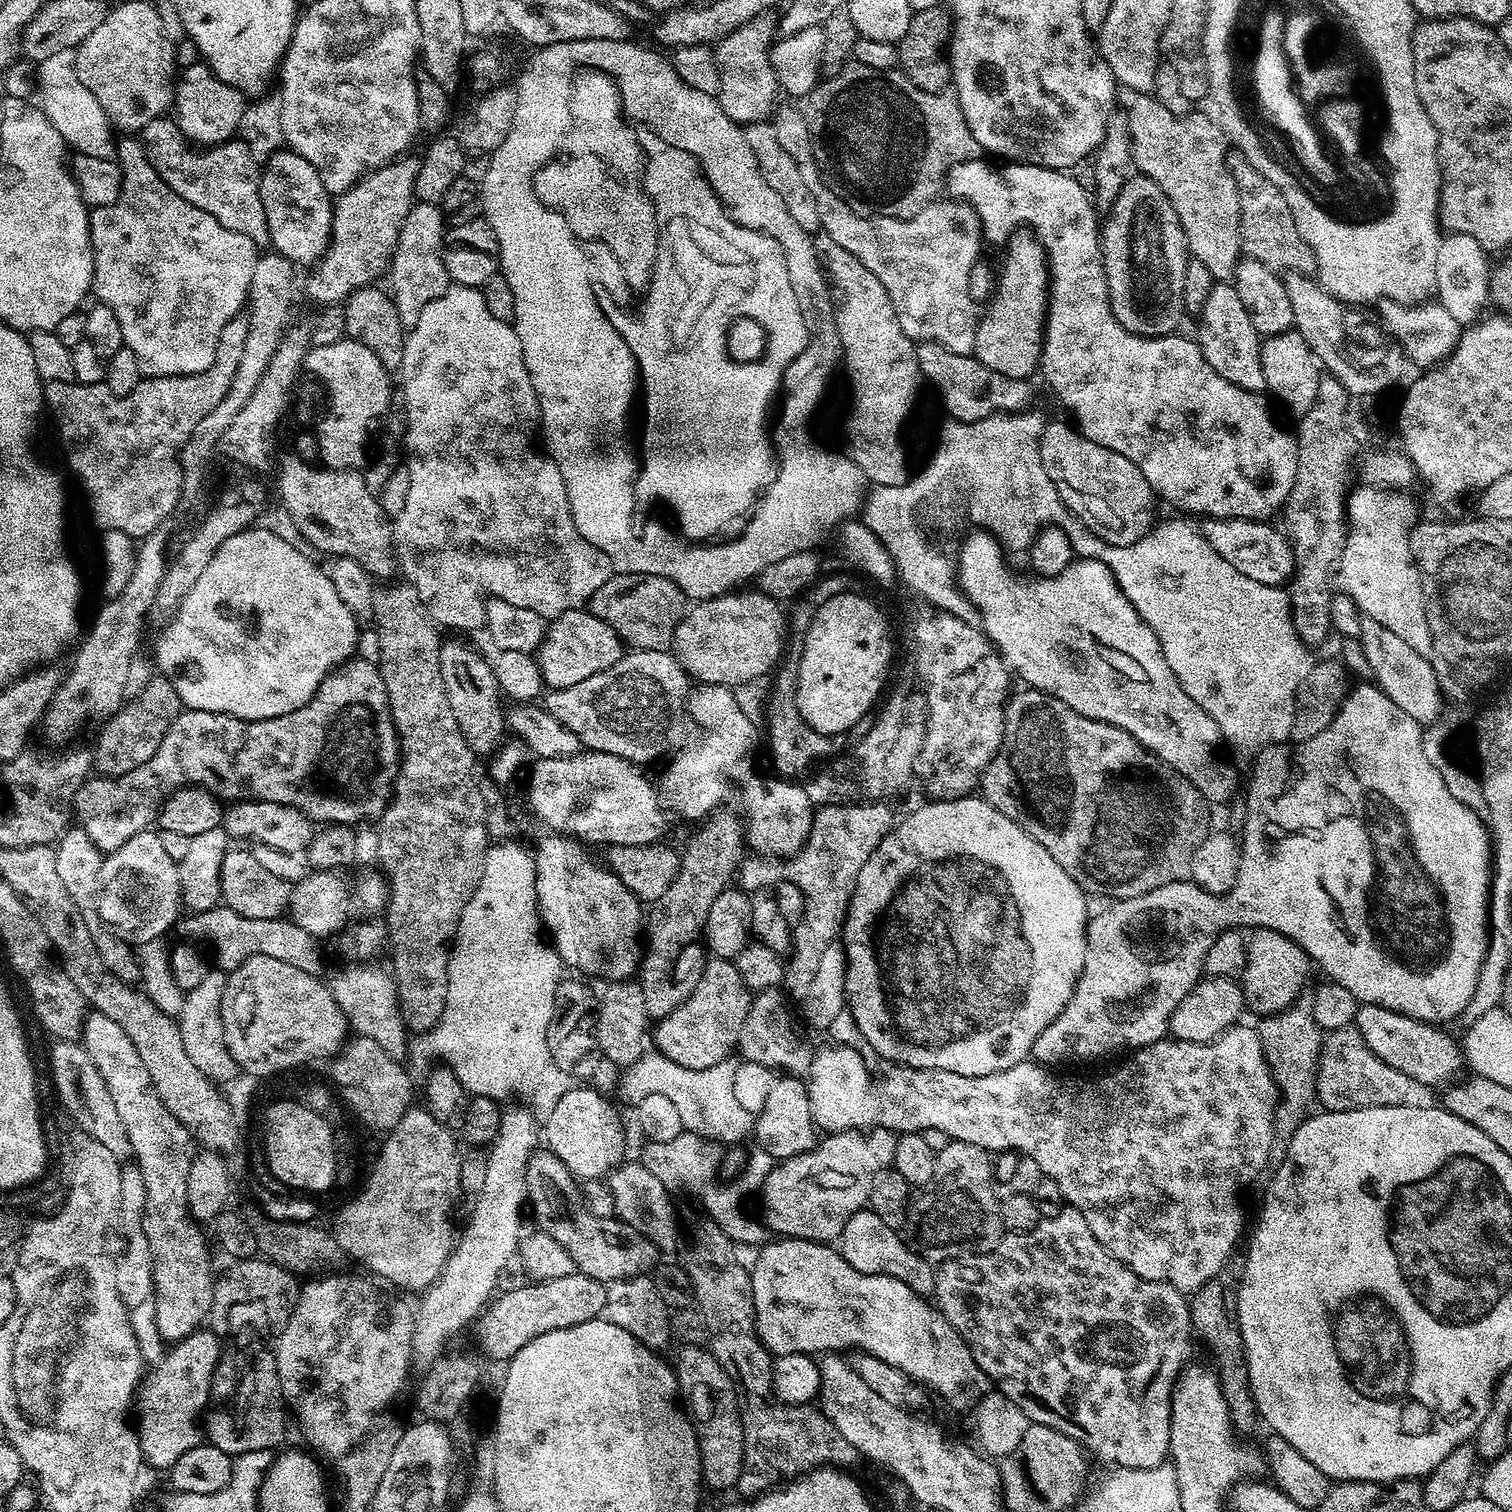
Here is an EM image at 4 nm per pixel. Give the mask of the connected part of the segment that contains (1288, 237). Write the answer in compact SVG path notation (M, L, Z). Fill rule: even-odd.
M1235 161L1233 172L1240 196L1241 253L1279 272L1313 275L1316 259L1310 246L1306 246L1304 239L1297 232L1285 195L1251 163Z

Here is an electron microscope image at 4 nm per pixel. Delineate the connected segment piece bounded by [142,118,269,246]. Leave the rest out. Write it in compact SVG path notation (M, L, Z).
M161 118L144 127L142 140L147 145L148 158L158 170L158 174L170 178L170 183L177 190L184 190L188 179L192 176L192 192L190 199L198 210L206 210L210 218L218 218L226 230L234 230L234 234L244 234L250 242L257 246L267 245L268 227L266 226L266 210L262 206L260 193L260 174L262 166L250 154L250 150L239 138L224 141L222 144L200 150L191 160L188 157L189 145L175 122Z

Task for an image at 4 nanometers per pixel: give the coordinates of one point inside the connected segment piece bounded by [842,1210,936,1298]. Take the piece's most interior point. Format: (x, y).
(869, 1244)

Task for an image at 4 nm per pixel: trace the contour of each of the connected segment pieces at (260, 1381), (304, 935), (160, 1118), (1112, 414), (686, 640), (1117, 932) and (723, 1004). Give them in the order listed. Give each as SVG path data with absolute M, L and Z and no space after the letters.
M240 1348L236 1356L221 1355L216 1363L216 1369L212 1372L210 1399L202 1416L202 1432L207 1443L230 1457L241 1455L244 1451L279 1449L281 1447L279 1444L284 1440L284 1431L288 1428L284 1416L286 1417L286 1405L282 1386L278 1382L275 1351L268 1349L267 1352L264 1348Z
M217 906L205 912L193 912L179 921L181 937L193 941L208 940L212 952L216 955L217 969L230 974L242 962L255 956L278 958L278 962L290 962L290 966L298 966L298 970L319 973L320 948L317 937L311 936L306 930L288 918L271 920L270 918L242 918L242 914L234 914L234 910Z
M89 1011L84 1017L82 1043L90 1062L98 1066L98 1074L102 1074L106 1090L110 1090L110 1098L114 1098L131 1155L136 1155L134 1163L146 1188L140 1217L146 1242L150 1242L158 1334L164 1342L183 1340L209 1319L214 1285L208 1244L200 1229L203 1227L189 1216L186 1202L186 1178L194 1155L193 1133L166 1110L150 1082L146 1066L142 1066L142 1058L138 1058L138 1050L134 1050L134 1042L130 1042L126 1030L122 1030L114 1018Z
M981 158L964 162L948 172L946 188L957 201L967 202L975 210L980 220L980 230L985 241L992 244L1007 245L1014 233L1020 229L1031 230L1036 239L1044 246L1044 253L1048 256L1048 270L1050 273L1050 295L1048 298L1048 319L1044 322L1044 349L1040 355L1039 375L1044 375L1046 383L1052 387L1054 395L1060 399L1060 404L1073 416L1075 427L1090 442L1098 442L1098 446L1106 446L1106 450L1114 450L1122 454L1122 458L1130 458L1138 470L1142 470L1142 478L1150 482L1152 491L1156 493L1161 501L1173 504L1184 512L1193 512L1196 518L1211 518L1214 520L1262 520L1267 521L1272 515L1279 513L1284 505L1288 503L1288 496L1292 493L1292 487L1296 481L1298 470L1298 450L1296 449L1296 438L1291 431L1288 432L1272 417L1265 398L1259 392L1247 392L1232 382L1226 382L1206 358L1202 358L1202 350L1195 339L1188 340L1181 334L1171 336L1136 336L1128 332L1114 318L1108 287L1106 286L1106 270L1104 269L1104 256L1100 253L1100 238L1102 235L1102 224L1098 217L1098 209L1093 197L1072 177L1067 171L1058 168L1043 168L1037 164L1017 164L1015 162L1004 162L987 164L987 159Z
M757 589L748 592L729 592L721 596L716 596L708 600L697 601L686 613L683 619L680 620L678 626L675 628L674 638L672 639L671 653L675 660L687 675L697 683L722 685L724 687L739 688L744 684L748 684L764 675L767 677L774 669L776 664L779 663L783 655L783 646L786 642L786 614L781 610L783 608L781 603L772 596L766 595L764 592Z
M1375 683L1360 684L1349 691L1345 701L1340 705L1338 714L1330 722L1330 726L1326 726L1326 730L1322 730L1322 734L1314 734L1314 738L1309 740L1301 740L1295 745L1296 753L1288 760L1287 743L1272 744L1268 748L1264 748L1260 752L1255 753L1254 760L1256 765L1252 768L1252 781L1248 784L1248 809L1244 812L1244 836L1242 835L1242 851L1240 854L1240 873L1234 882L1234 886L1224 894L1210 894L1206 890L1202 890L1191 879L1182 882L1170 882L1166 886L1158 886L1158 890L1150 890L1146 894L1142 894L1138 898L1126 898L1125 900L1117 900L1108 908L1100 917L1093 919L1090 924L1090 939L1088 941L1088 954L1084 963L1084 973L1080 975L1080 981L1076 984L1076 990L1070 1002L1062 1010L1062 1014L1058 1017L1050 1027L1045 1030L1034 1042L1032 1047L1032 1056L1039 1063L1045 1066L1055 1065L1055 1060L1100 1060L1103 1056L1108 1056L1111 1052L1124 1052L1145 1048L1154 1042L1165 1039L1169 1035L1172 1015L1174 1010L1182 998L1186 998L1186 994L1190 994L1190 990L1202 978L1204 972L1204 959L1206 954L1210 954L1210 946L1214 946L1214 942L1218 942L1218 938L1224 932L1233 930L1252 930L1258 928L1269 928L1270 930L1278 930L1278 934L1286 934L1294 942L1298 942L1298 946L1302 946L1302 950L1308 955L1309 960L1317 969L1321 968L1326 975L1329 976L1333 985L1350 990L1350 994L1354 994L1354 998L1360 1004L1377 1004L1378 1006L1386 1006L1386 1010L1394 1010L1398 1014L1406 1014L1415 1020L1424 1020L1428 1024L1437 1026L1443 1025L1443 1020L1452 1020L1459 1017L1467 1008L1467 1003L1471 1001L1475 987L1478 986L1479 972L1482 970L1484 955L1487 953L1489 939L1489 883L1490 883L1490 865L1493 863L1493 842L1490 839L1490 828L1487 823L1484 824L1477 813L1471 812L1466 806L1462 806L1462 802L1458 802L1458 798L1454 798L1454 794L1450 794L1450 790L1446 788L1446 782L1442 780L1442 774L1438 772L1436 767L1430 762L1430 758L1424 749L1424 738L1422 735L1422 726L1414 718L1410 718L1410 714L1406 714L1406 710L1398 710L1398 706L1394 706L1394 702L1390 702L1388 695L1383 692Z
M709 959L702 978L698 978L694 994L655 1025L655 1051L670 1058L670 1062L678 1062L678 1066L686 1066L686 1070L718 1066L718 1062L729 1059L737 1051L739 1035L750 1014L753 997L733 961Z

